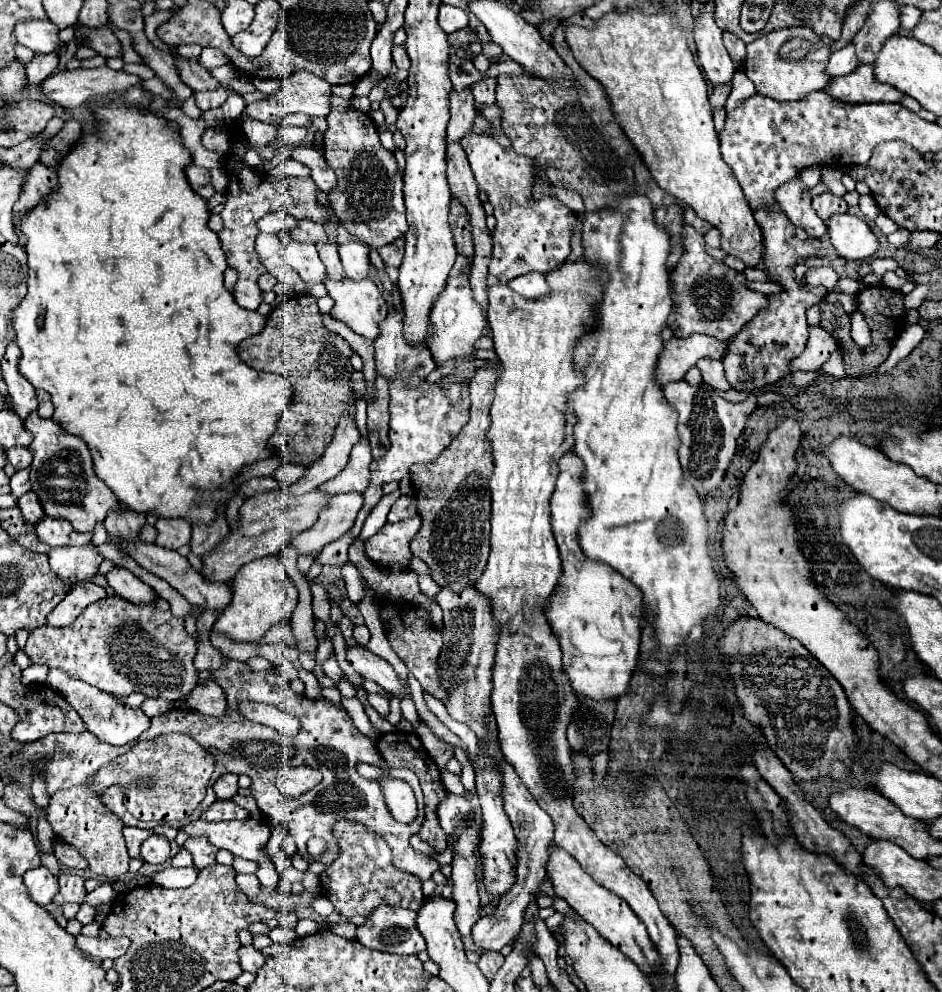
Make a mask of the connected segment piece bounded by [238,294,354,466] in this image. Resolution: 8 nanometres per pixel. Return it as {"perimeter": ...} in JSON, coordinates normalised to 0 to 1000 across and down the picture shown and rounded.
{"perimeter":[[[321,296],[321,298],[312,298],[312,300],[304,302],[301,308],[293,310],[285,319],[282,329],[274,339],[268,339],[253,349],[253,357],[265,371],[278,373],[278,375],[291,375],[291,377],[297,377],[304,383],[308,383],[310,405],[301,413],[299,421],[295,423],[293,438],[285,444],[289,448],[287,450],[289,460],[297,462],[299,468],[318,468],[318,470],[327,470],[329,466],[340,462],[344,452],[350,448],[350,442],[355,438],[355,431],[357,431],[363,415],[367,415],[367,411],[372,411],[372,399],[376,399],[376,393],[372,389],[372,379],[376,373],[372,367],[374,351],[369,349],[369,345],[365,341],[361,341],[359,337],[348,335],[344,331],[333,298]]]}

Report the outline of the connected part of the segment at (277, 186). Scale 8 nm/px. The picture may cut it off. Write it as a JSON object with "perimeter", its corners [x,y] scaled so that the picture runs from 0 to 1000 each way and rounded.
{"perimeter":[[[253,121],[244,127],[244,135],[246,135],[246,157],[240,161],[240,173],[242,173],[242,192],[240,192],[240,206],[236,212],[236,222],[238,222],[238,232],[231,236],[236,242],[236,252],[240,254],[242,260],[242,268],[253,272],[253,284],[246,292],[248,304],[255,306],[255,310],[261,313],[272,313],[278,304],[278,294],[274,290],[274,280],[282,274],[282,270],[276,266],[274,256],[270,252],[270,244],[274,238],[274,228],[272,224],[287,214],[299,212],[310,216],[314,222],[333,222],[338,226],[346,226],[348,218],[344,208],[338,204],[335,194],[338,188],[333,185],[333,181],[327,179],[297,179],[291,181],[287,175],[282,173],[274,173],[272,169],[263,167],[259,163],[259,155],[261,155],[261,147],[257,147],[251,139],[255,137],[255,127]]]}

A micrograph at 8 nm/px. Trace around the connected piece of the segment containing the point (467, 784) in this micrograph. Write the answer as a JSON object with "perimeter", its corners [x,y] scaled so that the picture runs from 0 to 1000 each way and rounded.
{"perimeter":[[[482,753],[482,756],[483,756],[482,763],[488,768],[490,772],[489,788],[494,794],[494,797],[496,799],[506,800],[504,791],[504,778],[502,772],[495,765],[490,755]]]}

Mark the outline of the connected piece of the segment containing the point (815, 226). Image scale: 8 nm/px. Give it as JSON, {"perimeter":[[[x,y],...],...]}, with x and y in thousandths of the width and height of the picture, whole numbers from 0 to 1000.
{"perimeter":[[[849,179],[830,185],[830,190],[826,190],[826,194],[822,198],[824,198],[826,206],[830,208],[830,212],[834,214],[834,218],[845,228],[854,230],[856,234],[860,234],[866,240],[877,236],[877,226],[873,226],[868,216],[862,212],[860,192],[854,188],[854,183]]]}

